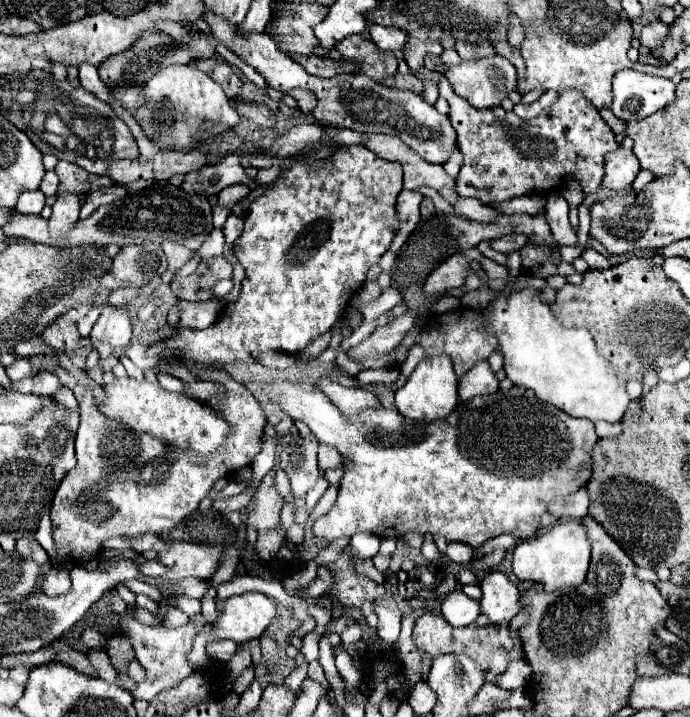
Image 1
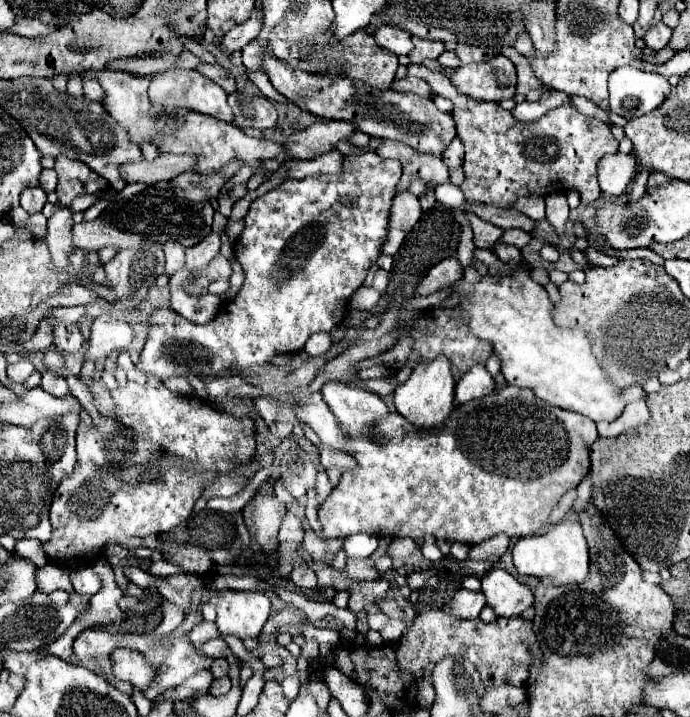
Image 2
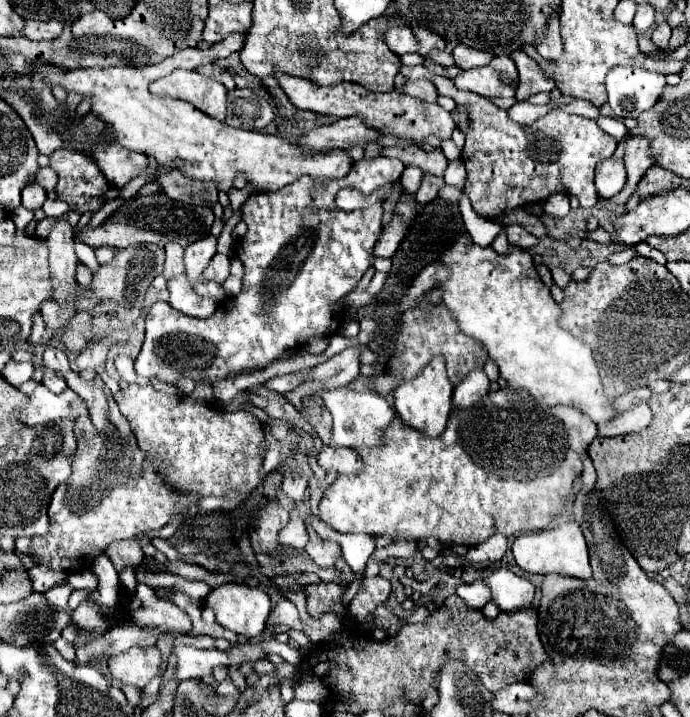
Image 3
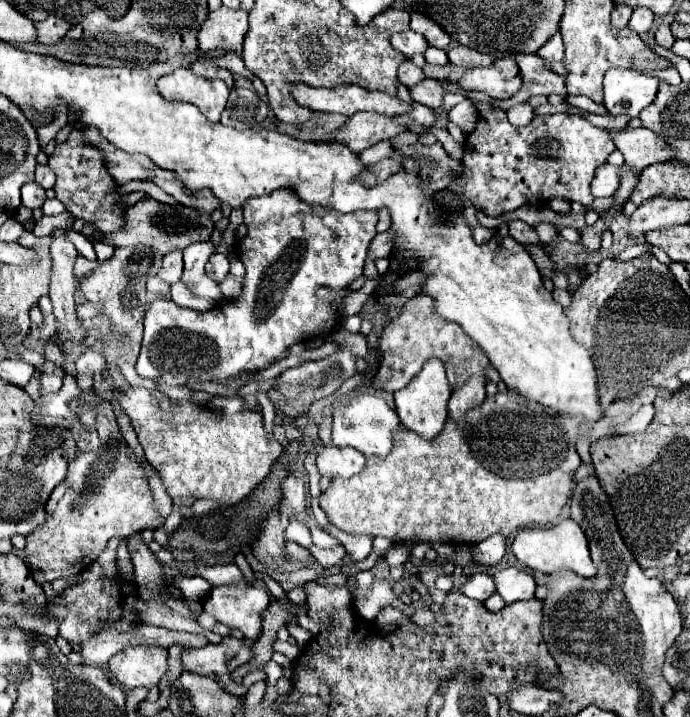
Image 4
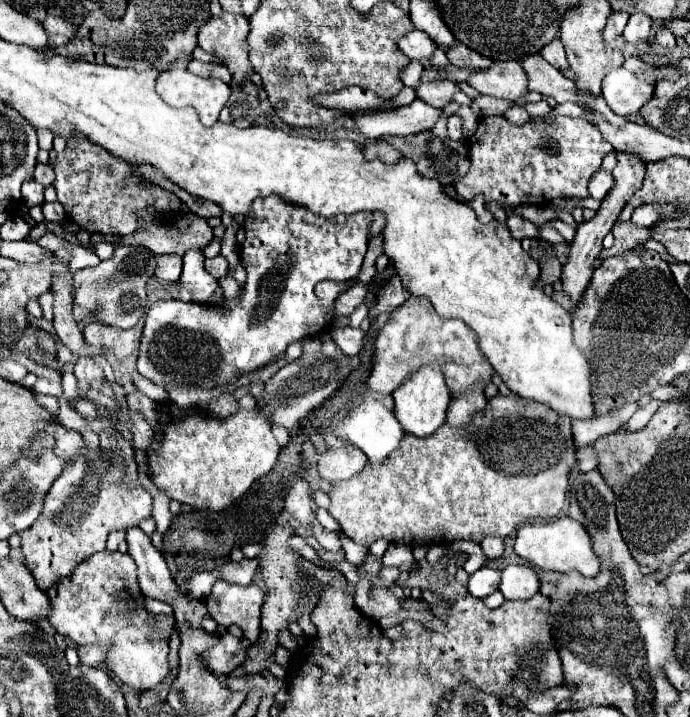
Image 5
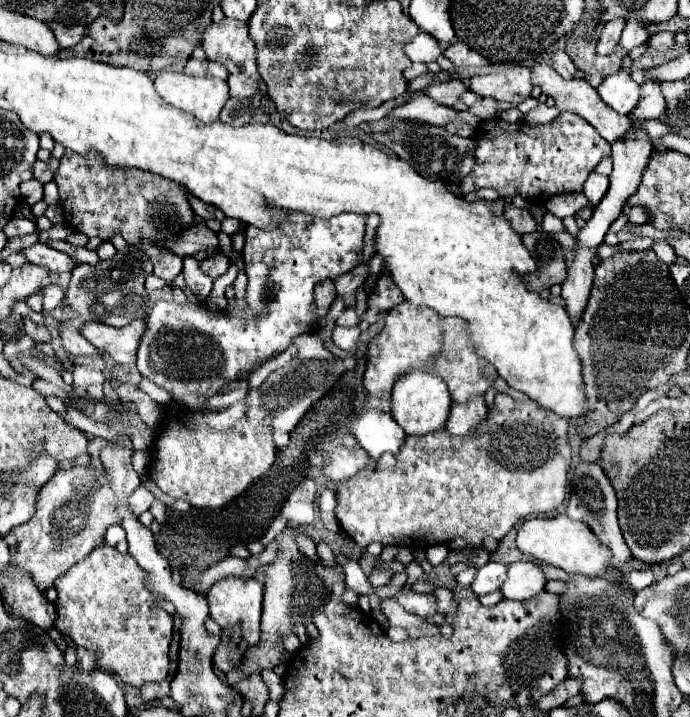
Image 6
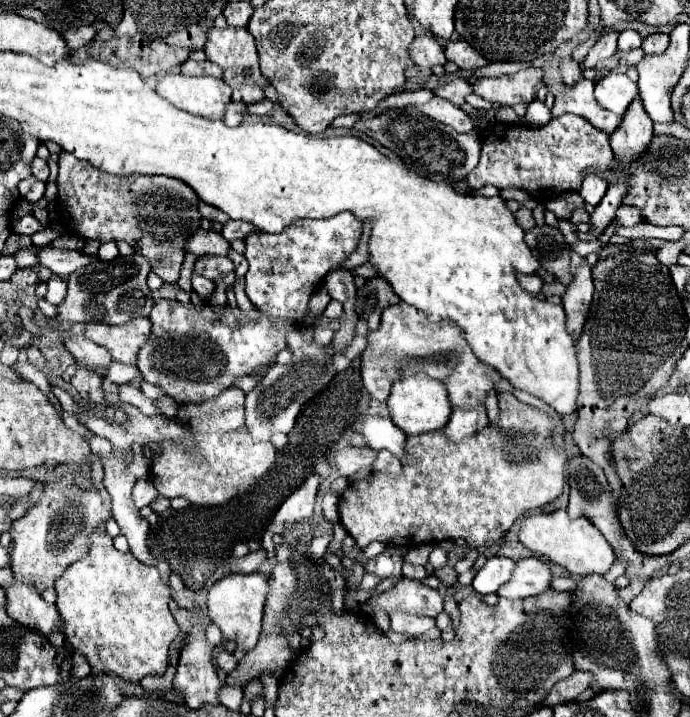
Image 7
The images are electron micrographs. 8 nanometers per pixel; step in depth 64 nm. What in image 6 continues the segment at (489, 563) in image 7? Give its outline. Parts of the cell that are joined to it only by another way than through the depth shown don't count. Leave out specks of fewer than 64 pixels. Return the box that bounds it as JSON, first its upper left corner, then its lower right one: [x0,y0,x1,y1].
[472,562,508,596]

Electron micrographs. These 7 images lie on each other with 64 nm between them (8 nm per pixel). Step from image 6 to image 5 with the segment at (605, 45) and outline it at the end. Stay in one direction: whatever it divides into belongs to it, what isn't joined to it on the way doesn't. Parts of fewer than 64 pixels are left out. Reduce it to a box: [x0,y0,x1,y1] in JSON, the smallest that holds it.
[604,12,628,42]

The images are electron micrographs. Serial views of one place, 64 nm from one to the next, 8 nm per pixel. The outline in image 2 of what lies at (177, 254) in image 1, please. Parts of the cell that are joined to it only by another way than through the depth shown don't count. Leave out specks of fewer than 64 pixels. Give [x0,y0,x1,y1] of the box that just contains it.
[164,242,184,276]

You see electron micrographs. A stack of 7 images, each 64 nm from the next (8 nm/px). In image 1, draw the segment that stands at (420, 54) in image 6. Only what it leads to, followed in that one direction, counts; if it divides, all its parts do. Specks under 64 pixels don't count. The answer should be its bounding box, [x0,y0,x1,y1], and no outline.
[370,26,408,50]

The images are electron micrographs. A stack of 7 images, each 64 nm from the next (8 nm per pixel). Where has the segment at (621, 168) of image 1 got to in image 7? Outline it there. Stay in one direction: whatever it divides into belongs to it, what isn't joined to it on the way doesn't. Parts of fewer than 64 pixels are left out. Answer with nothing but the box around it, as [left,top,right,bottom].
[580,174,608,206]

